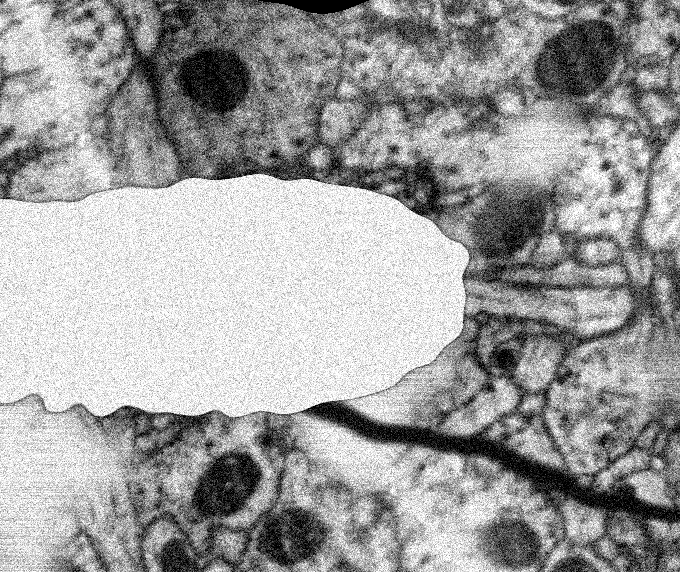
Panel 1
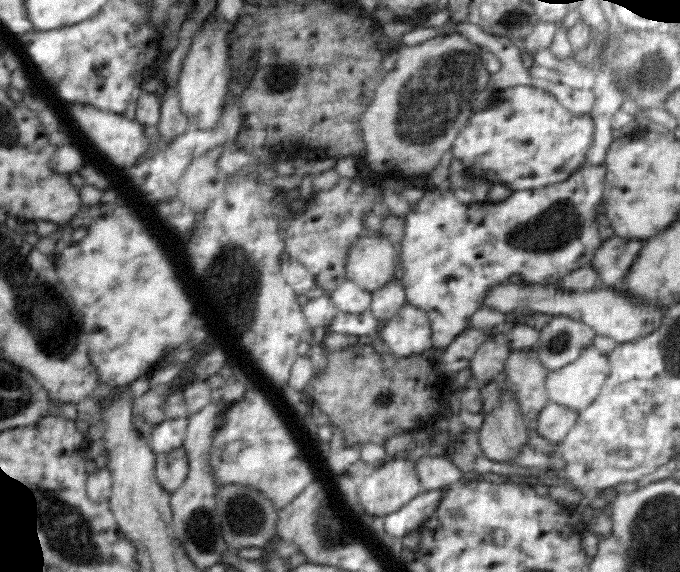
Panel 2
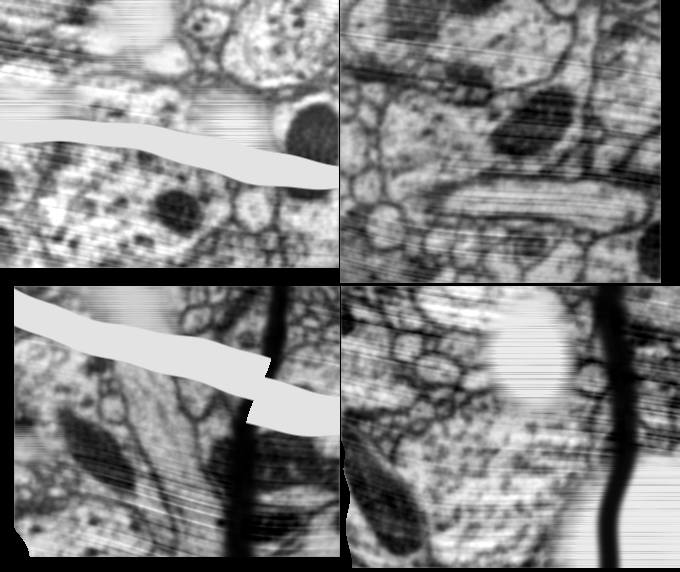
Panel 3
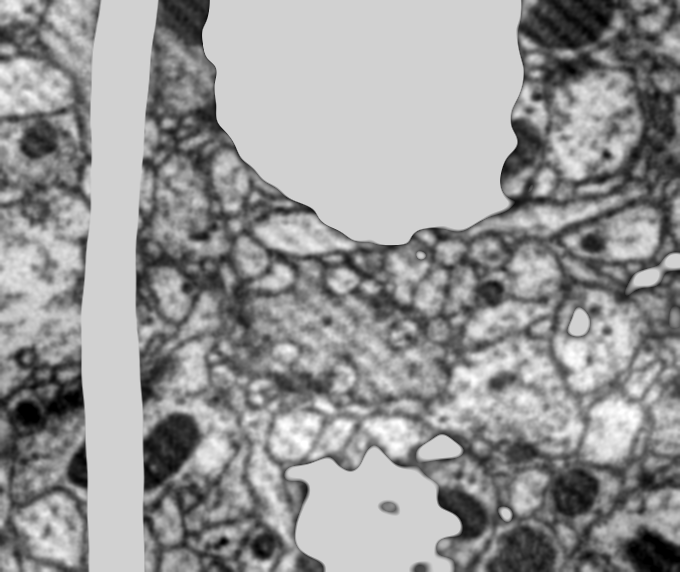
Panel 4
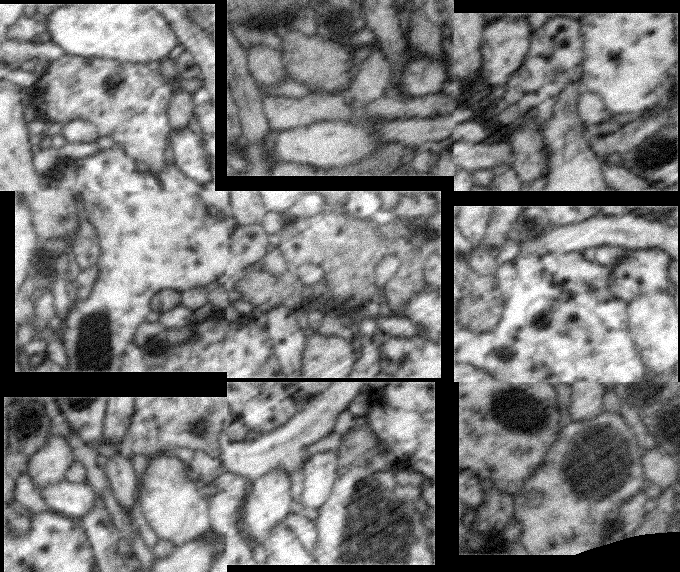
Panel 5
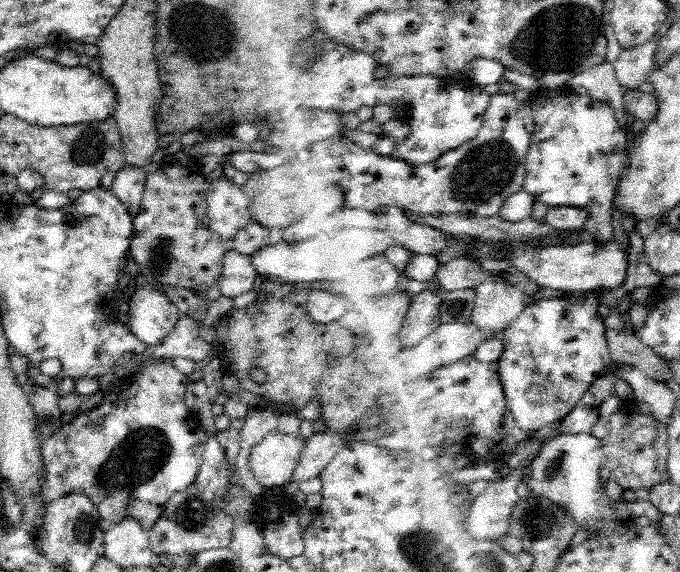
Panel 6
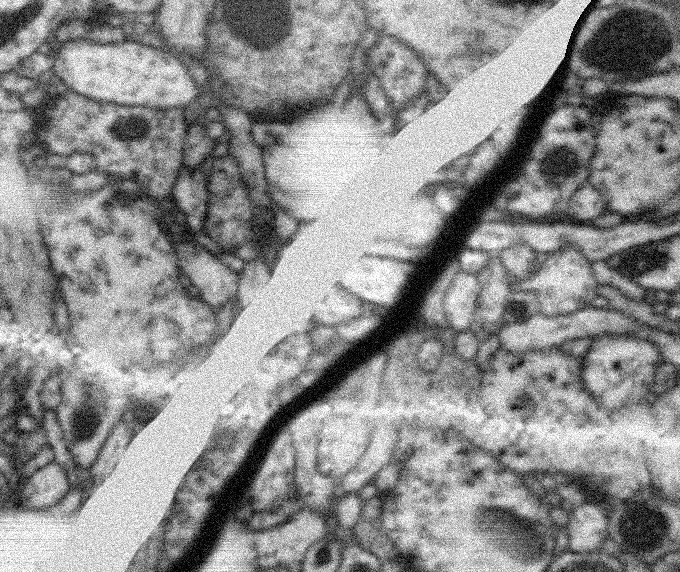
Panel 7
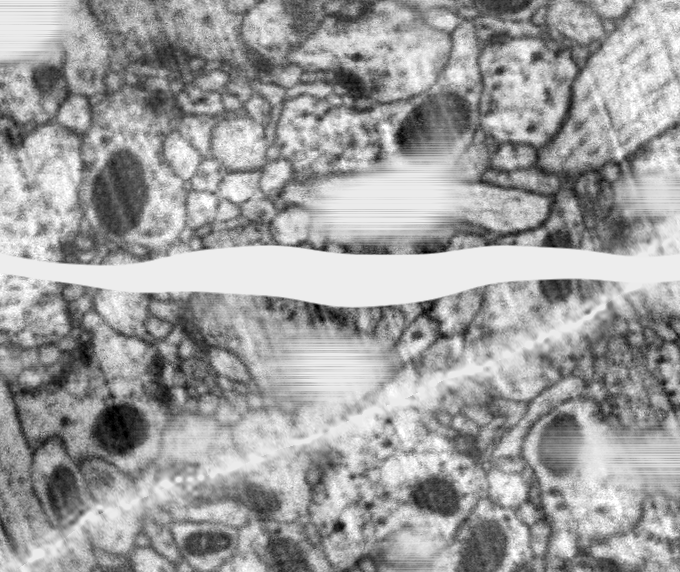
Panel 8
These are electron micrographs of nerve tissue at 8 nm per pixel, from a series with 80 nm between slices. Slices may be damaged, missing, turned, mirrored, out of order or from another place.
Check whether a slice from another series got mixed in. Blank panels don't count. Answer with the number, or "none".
none

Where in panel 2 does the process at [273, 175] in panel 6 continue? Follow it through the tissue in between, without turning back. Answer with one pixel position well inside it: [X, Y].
[371, 262]

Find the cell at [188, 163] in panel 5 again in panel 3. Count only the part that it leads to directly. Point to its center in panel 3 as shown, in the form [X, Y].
[591, 379]

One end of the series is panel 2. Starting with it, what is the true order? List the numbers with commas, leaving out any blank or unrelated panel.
2, 3, 8, 1, 6, 4, 7, 5

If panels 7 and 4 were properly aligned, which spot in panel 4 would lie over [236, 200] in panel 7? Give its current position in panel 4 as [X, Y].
[185, 203]

